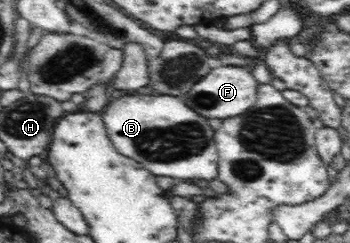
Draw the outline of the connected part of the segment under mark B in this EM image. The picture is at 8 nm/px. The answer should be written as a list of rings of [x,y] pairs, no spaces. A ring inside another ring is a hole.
[[[158,93],[123,96],[112,99],[107,109],[104,109],[101,114],[106,137],[109,137],[114,149],[125,157],[139,161],[151,173],[177,177],[177,179],[209,179],[209,181],[218,177],[218,151],[215,149],[214,129],[211,127],[209,118],[197,115],[197,112],[190,108],[181,97]]]

